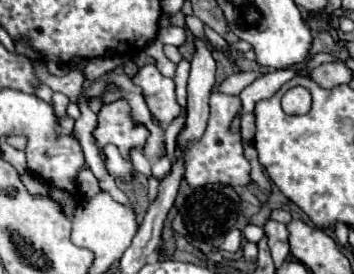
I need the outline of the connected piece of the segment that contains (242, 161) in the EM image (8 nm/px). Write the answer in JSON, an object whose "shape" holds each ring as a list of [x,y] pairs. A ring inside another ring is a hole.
{"shape":[[[219,91],[211,93],[209,99],[211,115],[207,129],[201,139],[191,141],[183,151],[183,163],[185,163],[185,179],[191,187],[203,187],[211,183],[223,183],[223,185],[249,185],[249,161],[243,155],[243,139],[241,133],[231,131],[233,119],[241,113],[241,99],[237,95],[225,95]]]}

